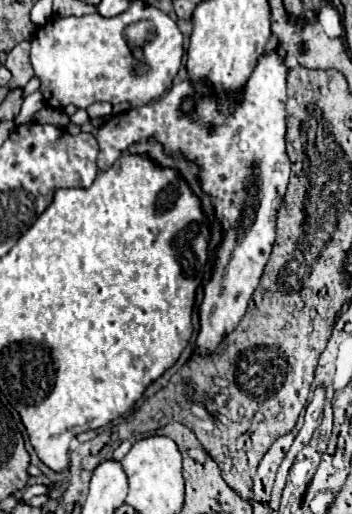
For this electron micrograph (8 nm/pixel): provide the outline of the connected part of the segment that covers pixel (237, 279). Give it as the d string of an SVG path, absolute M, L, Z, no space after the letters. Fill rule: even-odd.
M272 52L264 54L258 60L258 66L254 68L250 80L246 82L244 100L240 104L232 100L214 100L210 96L200 96L190 80L182 80L174 84L160 100L154 100L152 104L132 108L122 114L112 114L104 120L104 124L98 128L96 140L100 144L98 152L98 166L100 170L108 170L120 154L128 152L130 146L138 144L144 138L152 138L158 142L166 156L182 156L186 160L192 160L198 164L200 170L200 188L206 196L212 198L214 216L220 222L222 228L222 240L214 248L214 262L208 282L204 284L204 296L200 302L200 330L198 338L194 342L194 352L200 356L210 356L222 338L236 328L236 324L242 320L246 312L246 304L252 296L252 292L258 286L258 280L262 276L262 270L268 262L268 256L274 246L274 232L276 232L276 214L280 204L284 202L284 192L290 178L290 160L286 154L286 66L284 60ZM184 98L196 100L196 110L192 114L180 114L178 106ZM206 126L214 126L214 134L206 130Z

